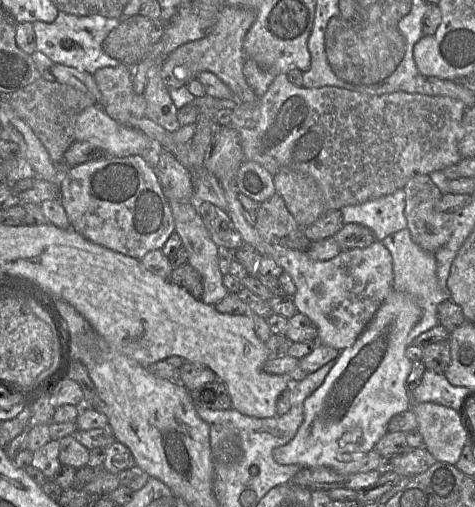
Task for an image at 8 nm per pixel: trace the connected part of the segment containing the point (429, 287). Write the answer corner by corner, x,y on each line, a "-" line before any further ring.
408,228
388,235
381,242
393,258
393,289
409,295
422,311
420,321
412,328
407,336
407,346
412,345
417,336
439,324
437,307
441,302
449,298
449,294
439,286
434,254
416,245
411,238

